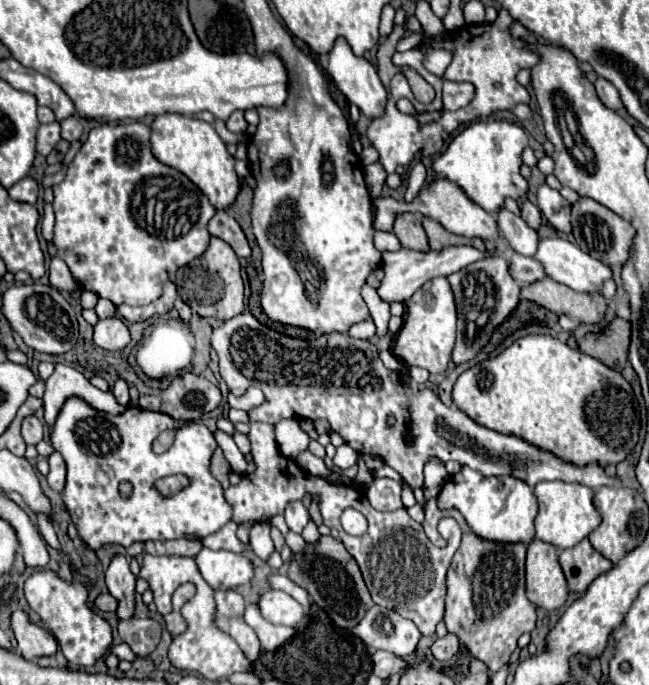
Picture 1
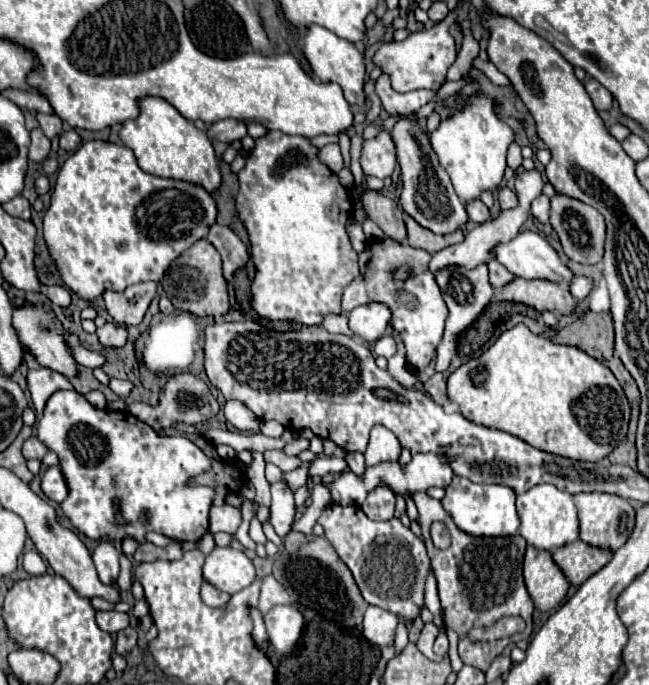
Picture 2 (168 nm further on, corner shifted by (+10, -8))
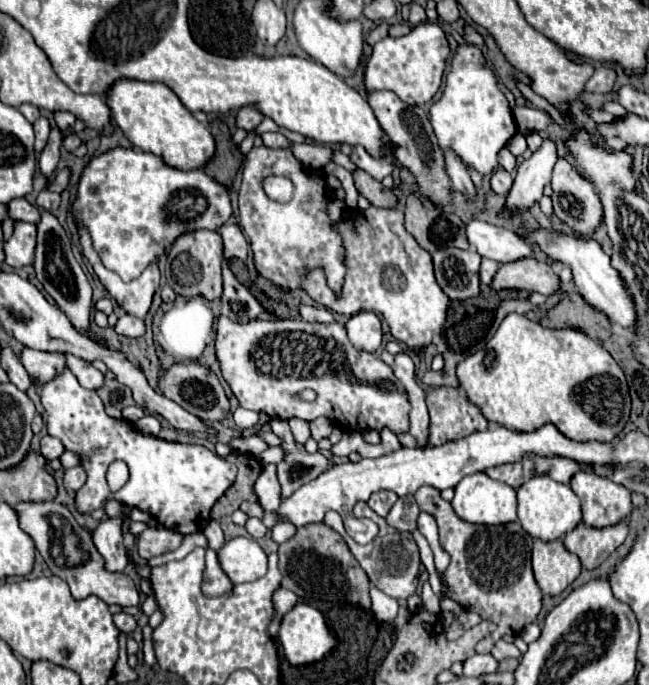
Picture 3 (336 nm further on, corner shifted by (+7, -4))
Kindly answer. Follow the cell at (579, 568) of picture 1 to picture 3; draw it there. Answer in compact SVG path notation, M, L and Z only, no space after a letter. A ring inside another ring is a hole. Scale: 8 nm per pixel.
M623 520L617 526L609 528L589 528L583 522L565 534L563 544L569 552L577 554L581 560L581 566L587 570L593 570L605 562L605 558L623 544L627 536L627 520Z

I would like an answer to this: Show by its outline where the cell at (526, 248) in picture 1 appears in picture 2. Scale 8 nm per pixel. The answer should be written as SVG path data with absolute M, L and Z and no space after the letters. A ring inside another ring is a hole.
M472 200L466 204L466 212L468 212L468 220L476 222L476 224L482 224L484 220L488 220L490 212L488 212L488 206L482 202L482 200Z

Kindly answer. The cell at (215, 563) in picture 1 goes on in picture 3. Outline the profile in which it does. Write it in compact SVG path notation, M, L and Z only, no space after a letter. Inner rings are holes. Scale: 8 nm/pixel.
M233 538L217 550L219 564L233 584L253 582L267 572L267 554L251 538Z

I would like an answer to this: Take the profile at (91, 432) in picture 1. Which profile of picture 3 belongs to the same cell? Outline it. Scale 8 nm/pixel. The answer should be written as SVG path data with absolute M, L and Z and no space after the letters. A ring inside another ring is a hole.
M67 368L61 376L39 386L39 396L47 414L45 424L49 436L59 438L65 450L79 454L81 466L87 472L87 482L75 494L75 508L81 514L91 514L105 506L107 500L117 500L151 514L165 528L187 536L201 532L209 524L213 504L235 482L235 464L229 464L205 446L167 442L135 430L125 420L107 416L97 392L83 388ZM117 458L129 466L129 480L121 490L109 492L105 472Z

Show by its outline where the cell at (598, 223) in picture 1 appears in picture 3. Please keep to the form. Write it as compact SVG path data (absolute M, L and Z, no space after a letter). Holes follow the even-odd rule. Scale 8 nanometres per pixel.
M559 158L555 168L553 168L553 212L555 216L565 222L573 234L577 236L593 236L597 226L603 220L603 208L601 208L601 200L593 188L593 184L589 180L585 180L565 158Z

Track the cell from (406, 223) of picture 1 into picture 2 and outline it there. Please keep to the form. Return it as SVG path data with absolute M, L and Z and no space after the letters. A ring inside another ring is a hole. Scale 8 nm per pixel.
M364 190L360 196L366 214L384 230L388 238L406 240L406 228L404 228L404 212L402 208L382 192L374 190Z

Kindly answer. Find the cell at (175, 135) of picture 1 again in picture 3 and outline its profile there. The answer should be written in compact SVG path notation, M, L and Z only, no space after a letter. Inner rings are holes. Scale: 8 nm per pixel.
M125 78L117 80L107 92L107 106L111 108L117 126L133 146L159 156L171 168L203 168L215 154L215 140L211 132L193 118L177 94L165 84Z

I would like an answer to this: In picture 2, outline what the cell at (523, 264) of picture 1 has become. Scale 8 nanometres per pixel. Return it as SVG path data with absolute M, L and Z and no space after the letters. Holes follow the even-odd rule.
M496 260L488 262L488 272L490 272L490 284L500 290L504 284L508 284L508 280L514 280L512 272L508 272L502 264L496 264Z

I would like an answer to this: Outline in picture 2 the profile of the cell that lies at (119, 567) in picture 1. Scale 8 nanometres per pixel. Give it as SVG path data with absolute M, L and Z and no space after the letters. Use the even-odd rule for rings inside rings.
M110 540L98 542L96 550L92 552L92 560L94 560L94 566L98 570L98 578L102 582L106 582L106 584L116 582L118 572L120 572L118 556L120 556L120 550L116 548L114 542L110 542Z

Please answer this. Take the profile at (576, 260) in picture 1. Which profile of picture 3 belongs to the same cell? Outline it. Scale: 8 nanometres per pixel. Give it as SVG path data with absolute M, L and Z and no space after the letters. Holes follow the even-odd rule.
M473 220L467 224L467 238L483 258L497 260L499 264L523 260L533 254L531 246L517 232L483 220Z

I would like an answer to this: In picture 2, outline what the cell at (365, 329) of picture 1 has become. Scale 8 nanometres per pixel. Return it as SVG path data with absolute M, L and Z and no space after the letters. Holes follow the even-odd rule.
M332 314L332 316L324 316L322 326L332 332L332 334L346 334L352 336L352 330L348 328L348 316L346 314Z

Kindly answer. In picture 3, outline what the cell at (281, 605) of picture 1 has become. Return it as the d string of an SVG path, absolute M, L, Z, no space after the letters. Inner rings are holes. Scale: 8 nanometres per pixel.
M295 604L283 616L279 642L285 658L293 666L317 662L335 646L335 638L327 628L323 614L309 604Z

